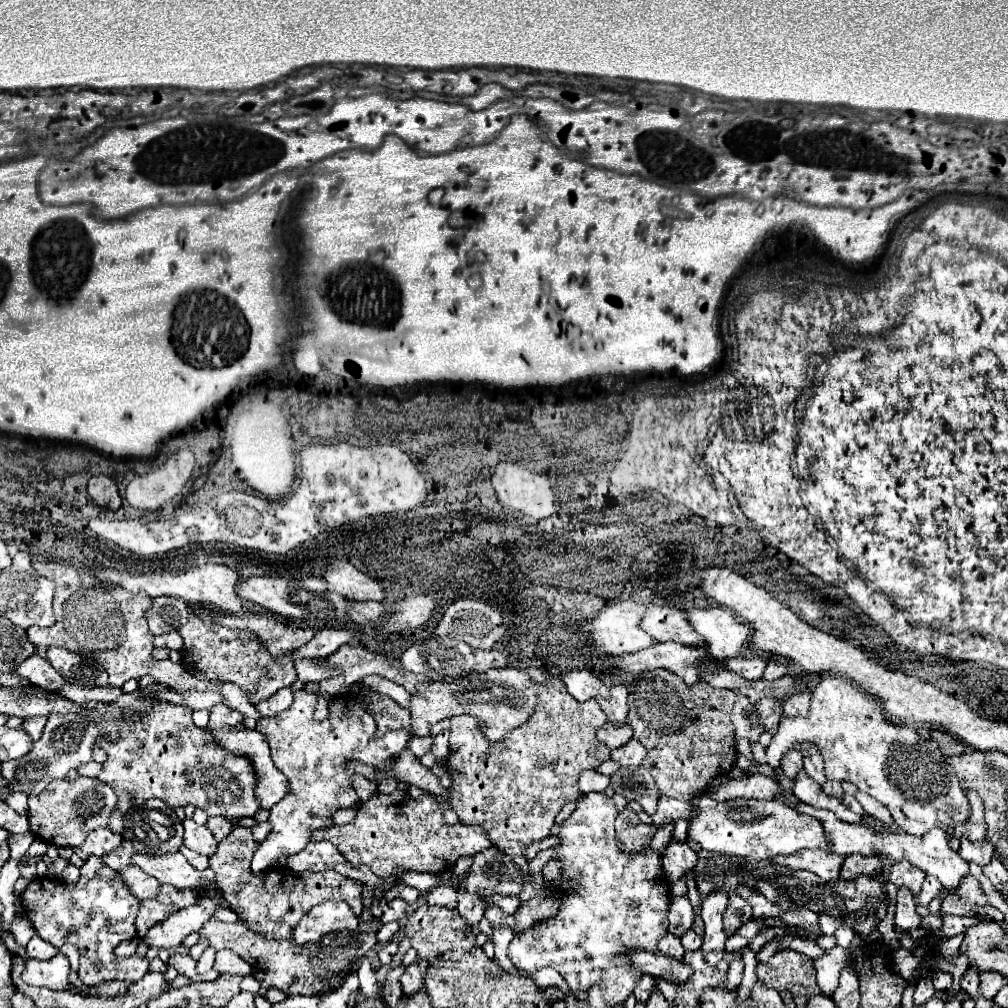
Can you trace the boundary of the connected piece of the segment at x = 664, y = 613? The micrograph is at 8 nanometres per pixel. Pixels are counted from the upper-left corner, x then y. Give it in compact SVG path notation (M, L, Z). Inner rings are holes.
M650 606L646 616L642 618L640 626L656 640L668 642L680 642L686 646L700 646L704 640L698 636L698 632L688 624L684 610L680 608L660 608L660 606Z

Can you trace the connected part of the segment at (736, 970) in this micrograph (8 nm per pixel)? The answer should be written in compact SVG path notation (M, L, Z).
M738 958L738 960L732 960L730 962L730 968L728 968L728 978L724 982L724 988L726 990L736 990L742 982L742 972L744 972L744 962Z

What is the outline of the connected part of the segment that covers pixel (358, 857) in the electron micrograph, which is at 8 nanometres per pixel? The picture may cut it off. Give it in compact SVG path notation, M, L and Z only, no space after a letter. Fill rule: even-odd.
M395 790L390 795L374 794L356 808L356 818L350 824L320 828L312 834L312 840L332 842L348 862L366 864L380 878L388 878L398 866L414 872L440 874L452 870L458 858L474 856L490 848L488 834L482 826L448 826L442 820L442 810L434 796L422 794L414 800L406 790Z

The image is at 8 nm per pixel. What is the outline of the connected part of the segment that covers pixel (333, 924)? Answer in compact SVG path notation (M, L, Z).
M324 902L302 916L302 920L292 932L292 940L296 944L308 944L308 942L318 942L322 934L334 930L366 932L370 928L380 928L380 926L382 926L380 920L372 920L368 924L362 922L344 902Z

